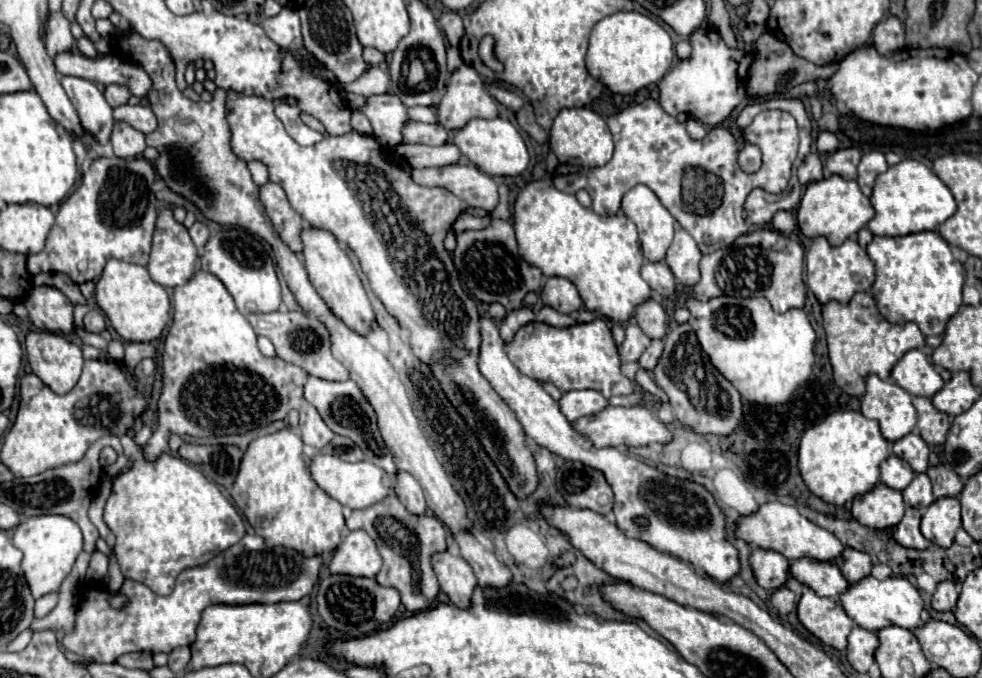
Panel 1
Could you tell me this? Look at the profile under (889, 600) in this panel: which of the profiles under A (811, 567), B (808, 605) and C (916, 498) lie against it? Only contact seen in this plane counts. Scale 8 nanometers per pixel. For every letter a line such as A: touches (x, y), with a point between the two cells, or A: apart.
A: touches (844, 590)
B: touches (845, 612)
C: apart

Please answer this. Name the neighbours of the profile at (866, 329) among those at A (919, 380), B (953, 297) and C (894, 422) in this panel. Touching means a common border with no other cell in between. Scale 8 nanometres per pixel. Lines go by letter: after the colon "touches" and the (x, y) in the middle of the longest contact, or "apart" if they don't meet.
A: touches (901, 357)
B: touches (892, 322)
C: touches (865, 382)

